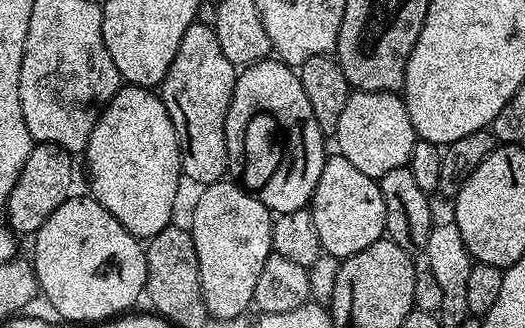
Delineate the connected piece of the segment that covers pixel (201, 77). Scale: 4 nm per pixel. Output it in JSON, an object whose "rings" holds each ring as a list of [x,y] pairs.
{"rings":[[[202,20],[192,22],[185,36],[181,36],[181,44],[177,44],[177,56],[173,56],[173,64],[169,64],[169,72],[161,83],[161,97],[169,112],[169,120],[173,120],[173,128],[177,132],[179,164],[184,179],[192,178],[198,184],[210,184],[220,181],[228,173],[225,120],[236,77],[237,68],[225,57],[225,52],[221,52],[214,25],[207,23],[206,26]]]}

